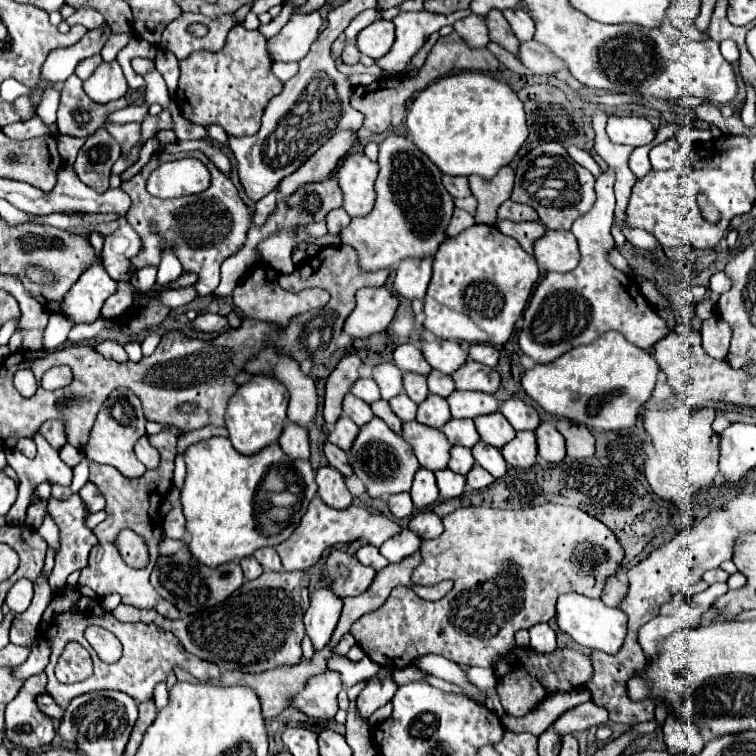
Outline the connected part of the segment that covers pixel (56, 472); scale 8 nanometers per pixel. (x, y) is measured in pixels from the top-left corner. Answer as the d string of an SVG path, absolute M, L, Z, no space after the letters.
M36 432L32 440L36 442L36 448L38 448L36 458L32 458L32 460L18 452L6 452L8 464L14 468L14 472L20 478L18 498L6 514L6 522L10 522L10 524L24 524L26 514L22 514L22 508L24 510L28 508L34 486L38 486L40 482L70 486L70 480L72 480L72 472L60 460L58 450L54 450L40 432Z

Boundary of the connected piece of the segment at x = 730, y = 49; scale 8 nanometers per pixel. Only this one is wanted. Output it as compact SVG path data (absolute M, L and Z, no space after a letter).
M722 40L722 42L720 42L720 52L722 52L722 56L724 56L730 64L736 64L738 58L740 58L738 46L736 46L736 42L732 42L732 40Z

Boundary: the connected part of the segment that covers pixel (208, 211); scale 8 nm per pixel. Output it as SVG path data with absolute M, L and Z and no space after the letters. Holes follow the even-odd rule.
M156 152L152 154L152 158L148 160L148 164L130 180L122 182L122 188L128 192L128 196L132 198L132 206L126 214L126 222L130 222L130 226L134 226L134 230L138 230L138 234L142 234L142 250L138 254L138 258L134 258L134 266L144 268L144 266L158 266L160 262L160 252L172 242L176 248L176 256L182 262L184 270L188 272L196 272L200 276L198 284L194 286L200 296L212 294L216 290L216 286L220 284L220 264L236 254L244 240L246 240L246 232L250 228L252 222L252 212L242 204L238 190L234 188L234 184L230 182L230 178L226 174L222 174L202 152L182 152L182 154L166 154L166 152ZM184 156L194 156L200 158L204 164L210 164L208 170L212 174L212 184L206 192L198 194L198 196L190 196L190 198L174 198L174 200L162 200L162 198L154 198L146 192L146 178L152 174L152 170L156 168L156 164L172 160L172 158L184 158ZM150 220L158 222L158 234L152 234L150 230Z

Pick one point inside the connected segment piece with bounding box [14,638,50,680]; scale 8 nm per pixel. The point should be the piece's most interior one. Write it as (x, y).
(40, 652)

